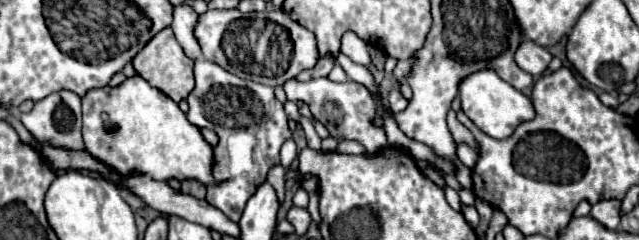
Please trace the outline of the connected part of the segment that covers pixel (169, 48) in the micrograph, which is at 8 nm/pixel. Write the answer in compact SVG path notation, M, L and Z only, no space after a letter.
M167 27L163 31L159 31L131 61L137 75L141 75L145 81L149 81L153 87L161 89L165 95L173 97L175 103L183 101L189 97L191 89L195 87L195 79L193 79L193 61L183 53L181 45L177 43L177 39L173 37L173 31Z

